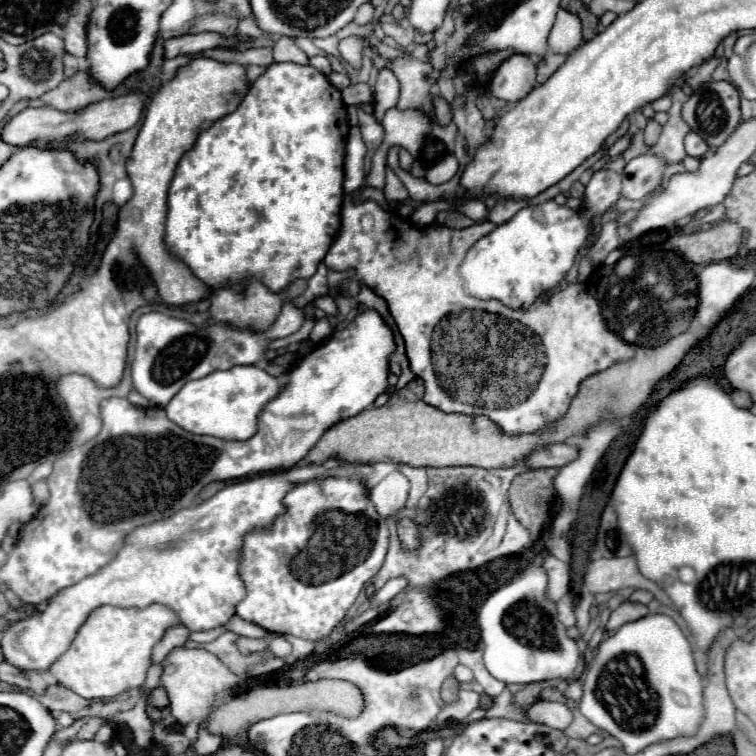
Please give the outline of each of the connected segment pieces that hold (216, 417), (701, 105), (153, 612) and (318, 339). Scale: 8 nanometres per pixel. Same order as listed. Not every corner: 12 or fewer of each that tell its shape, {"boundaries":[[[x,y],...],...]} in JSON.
{"boundaries":[[[256,365],[188,381],[164,407],[194,435],[246,441],[282,385]],[[702,83],[682,119],[718,149],[740,125],[740,93]],[[166,605],[98,607],[48,671],[84,699],[142,689],[182,625]],[[322,319],[316,321],[310,341],[322,343],[324,339],[330,337],[332,329],[322,327]]]}

